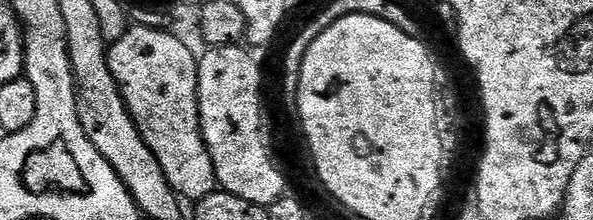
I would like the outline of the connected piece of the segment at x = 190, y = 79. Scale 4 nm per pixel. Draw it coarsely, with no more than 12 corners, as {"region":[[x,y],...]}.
{"region":[[129,27],[109,70],[185,201],[217,191],[200,128],[198,57]]}

